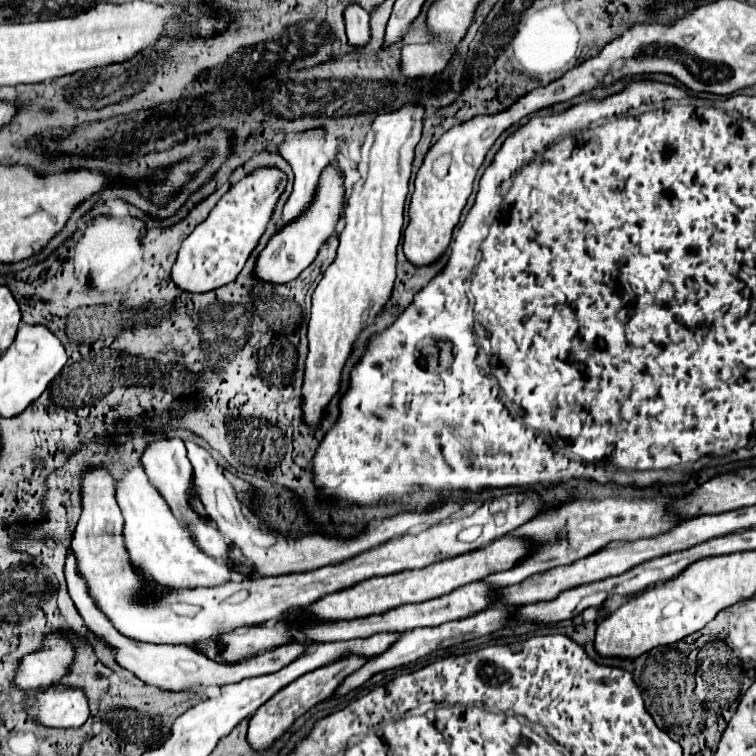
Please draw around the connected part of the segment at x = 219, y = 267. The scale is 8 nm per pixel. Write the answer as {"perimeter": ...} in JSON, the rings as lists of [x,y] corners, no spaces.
{"perimeter":[[[255,168],[253,172],[249,172],[245,178],[241,178],[237,184],[233,184],[229,188],[227,194],[221,196],[221,200],[217,202],[217,206],[211,210],[211,214],[207,216],[205,222],[201,222],[191,236],[183,242],[177,262],[171,270],[171,278],[173,282],[181,288],[181,290],[189,290],[189,292],[207,292],[213,288],[219,288],[231,280],[237,278],[237,274],[243,270],[249,254],[253,252],[253,248],[259,244],[259,238],[265,234],[265,228],[275,212],[275,206],[281,198],[281,194],[285,192],[287,186],[287,174],[279,168]]]}

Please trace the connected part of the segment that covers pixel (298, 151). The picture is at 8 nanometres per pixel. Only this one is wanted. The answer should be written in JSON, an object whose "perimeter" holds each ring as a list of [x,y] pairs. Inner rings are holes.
{"perimeter":[[[323,126],[319,128],[309,128],[301,134],[285,134],[285,138],[281,140],[281,144],[275,144],[279,148],[279,154],[291,164],[293,172],[295,172],[295,182],[293,182],[293,192],[283,208],[283,220],[281,220],[281,226],[291,222],[293,218],[297,218],[297,214],[301,214],[301,210],[305,210],[309,206],[309,200],[313,198],[315,194],[315,188],[317,188],[317,182],[319,182],[319,176],[323,172],[323,168],[329,164],[329,156],[323,152],[323,144],[325,144],[325,136],[327,136],[327,130]]]}

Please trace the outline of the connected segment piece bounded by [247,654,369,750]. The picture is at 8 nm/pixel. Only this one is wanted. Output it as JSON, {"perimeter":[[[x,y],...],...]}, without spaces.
{"perimeter":[[[349,654],[345,658],[339,658],[335,662],[329,662],[317,670],[311,670],[303,676],[299,676],[297,680],[293,680],[287,688],[281,688],[271,700],[267,700],[251,718],[249,722],[249,734],[247,734],[247,740],[251,742],[253,748],[257,750],[263,750],[267,748],[275,738],[279,738],[291,724],[295,718],[299,718],[301,714],[305,714],[311,706],[315,706],[317,702],[329,698],[337,688],[339,684],[353,672],[357,672],[369,658],[365,656],[355,656],[355,654]]]}

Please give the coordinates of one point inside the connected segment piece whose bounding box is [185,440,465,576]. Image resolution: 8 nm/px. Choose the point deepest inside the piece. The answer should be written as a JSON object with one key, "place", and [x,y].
{"place":[272,553]}

